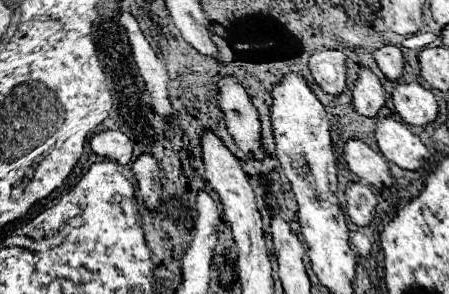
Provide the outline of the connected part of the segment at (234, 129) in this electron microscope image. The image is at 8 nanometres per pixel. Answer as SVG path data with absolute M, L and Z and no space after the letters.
M222 78L218 84L220 108L226 116L228 132L234 136L236 144L250 156L262 160L264 150L260 142L260 120L258 112L250 102L246 90L236 82L236 78Z

